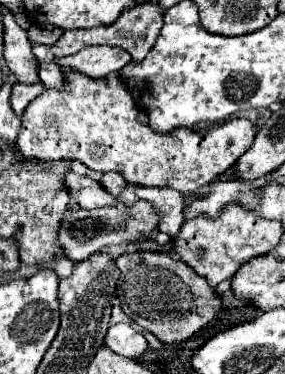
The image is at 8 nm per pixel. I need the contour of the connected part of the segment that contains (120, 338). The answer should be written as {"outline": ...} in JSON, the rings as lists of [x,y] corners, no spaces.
{"outline":[[[118,323],[107,330],[105,334],[105,346],[115,350],[117,354],[125,356],[125,358],[139,358],[145,350],[147,350],[147,340],[141,332],[137,332],[133,326],[129,324]]]}

